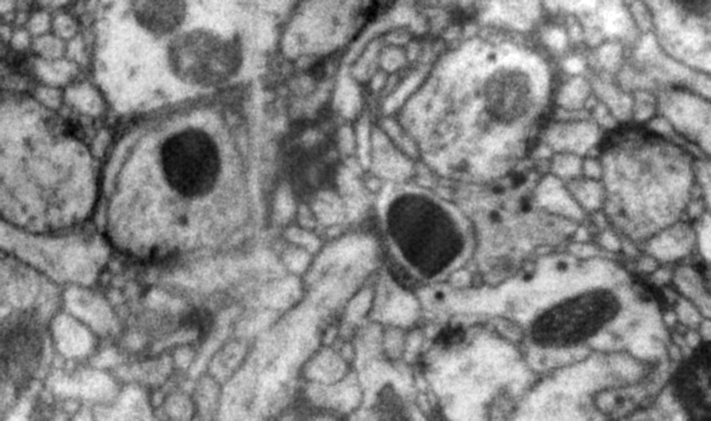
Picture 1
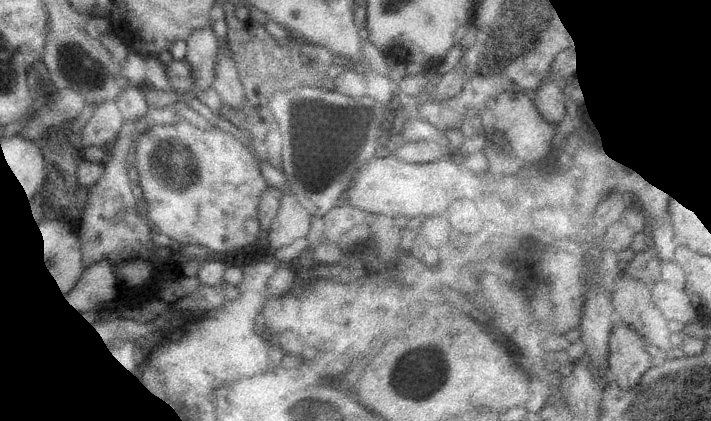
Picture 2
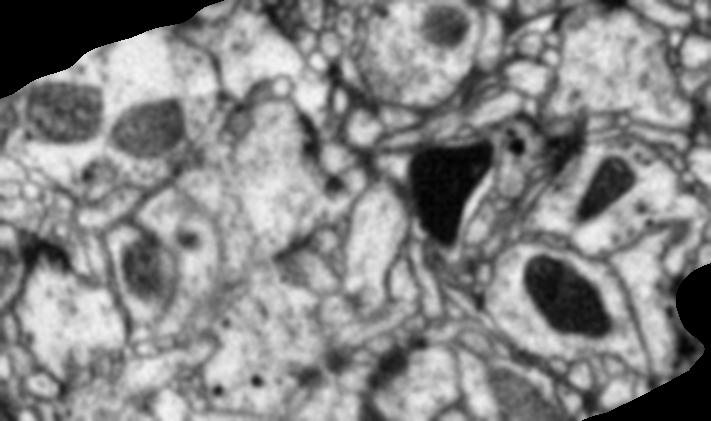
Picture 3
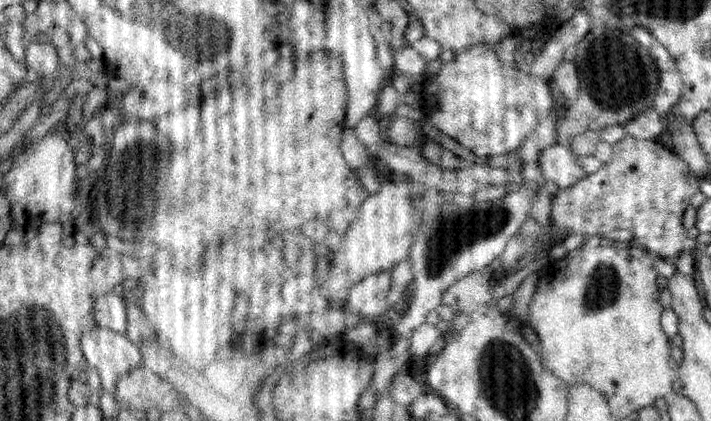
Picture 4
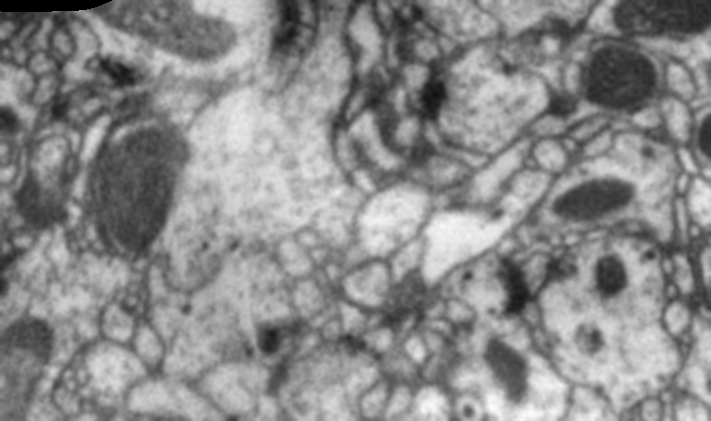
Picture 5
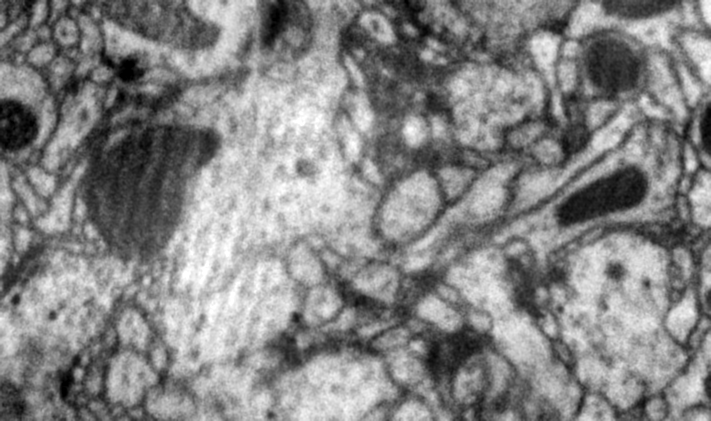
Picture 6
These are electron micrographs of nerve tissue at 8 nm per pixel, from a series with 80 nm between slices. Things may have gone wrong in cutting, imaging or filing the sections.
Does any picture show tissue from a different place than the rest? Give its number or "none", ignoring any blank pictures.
none

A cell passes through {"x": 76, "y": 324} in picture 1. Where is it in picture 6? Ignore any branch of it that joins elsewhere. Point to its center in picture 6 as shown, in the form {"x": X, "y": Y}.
{"x": 127, "y": 377}

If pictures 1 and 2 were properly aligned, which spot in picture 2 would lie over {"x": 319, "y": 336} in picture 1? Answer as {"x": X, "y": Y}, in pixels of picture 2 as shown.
{"x": 480, "y": 164}

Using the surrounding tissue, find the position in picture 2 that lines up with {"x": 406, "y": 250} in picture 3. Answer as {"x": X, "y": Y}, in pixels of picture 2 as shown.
{"x": 385, "y": 151}

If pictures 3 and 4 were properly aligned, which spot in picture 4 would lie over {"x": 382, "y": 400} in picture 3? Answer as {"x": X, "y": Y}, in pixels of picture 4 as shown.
{"x": 278, "y": 390}

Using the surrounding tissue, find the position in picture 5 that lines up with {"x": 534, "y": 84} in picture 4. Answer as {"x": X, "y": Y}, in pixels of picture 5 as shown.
{"x": 536, "y": 83}

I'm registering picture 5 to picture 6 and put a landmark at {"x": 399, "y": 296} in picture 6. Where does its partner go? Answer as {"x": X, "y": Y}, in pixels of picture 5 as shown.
{"x": 395, "y": 292}

